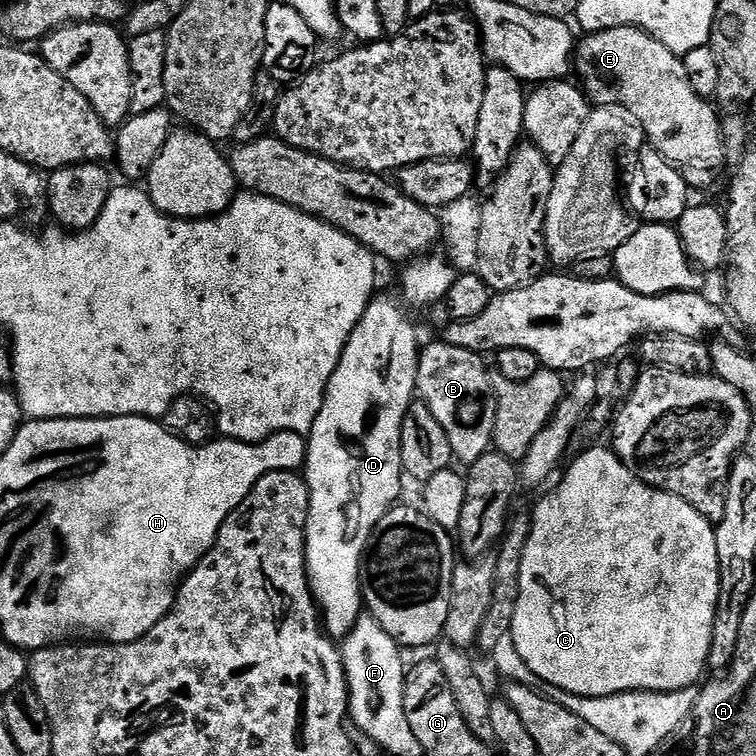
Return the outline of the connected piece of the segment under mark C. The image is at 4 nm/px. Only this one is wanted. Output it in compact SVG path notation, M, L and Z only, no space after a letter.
M592 448L589 452L582 453L569 466L560 485L553 492L546 493L537 502L536 509L531 509L532 529L526 542L526 550L522 554L518 602L510 633L514 646L518 646L518 654L522 654L526 666L530 666L530 670L534 670L538 678L575 696L609 696L619 692L673 692L699 685L700 675L708 668L710 638L714 634L714 614L720 593L715 527L705 516L698 514L698 510L690 506L690 502L644 484L616 457L615 452L604 448Z

